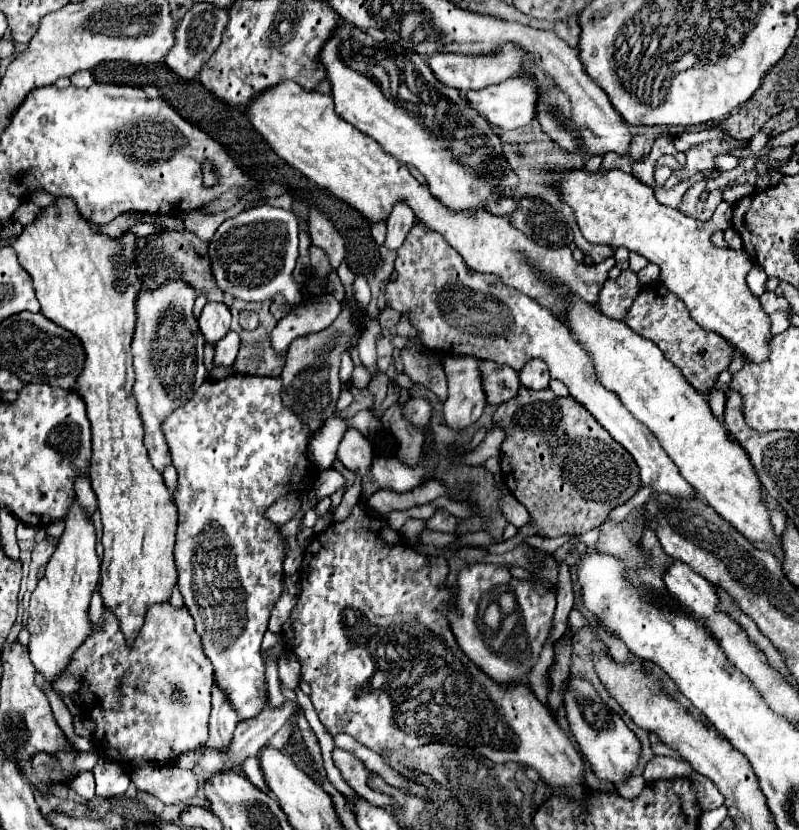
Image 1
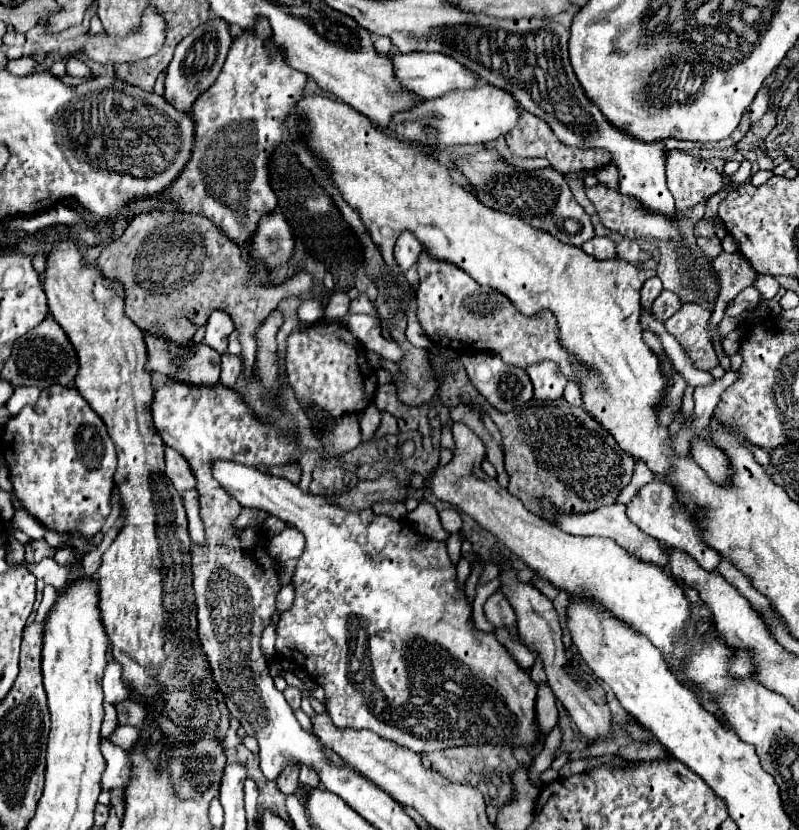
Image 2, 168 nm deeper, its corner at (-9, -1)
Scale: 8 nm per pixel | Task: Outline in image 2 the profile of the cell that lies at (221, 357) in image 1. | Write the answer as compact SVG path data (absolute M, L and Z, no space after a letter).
M223 354L223 362L221 362L221 384L223 386L233 386L237 382L239 374L241 374L241 360L239 360L239 356Z

